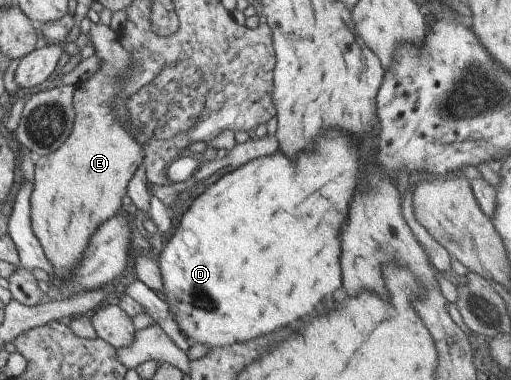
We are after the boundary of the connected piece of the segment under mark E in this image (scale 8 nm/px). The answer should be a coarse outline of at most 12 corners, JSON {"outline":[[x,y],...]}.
{"outline":[[88,34],[63,145],[34,157],[30,226],[54,286],[123,207],[142,148],[112,113],[130,55]]}

